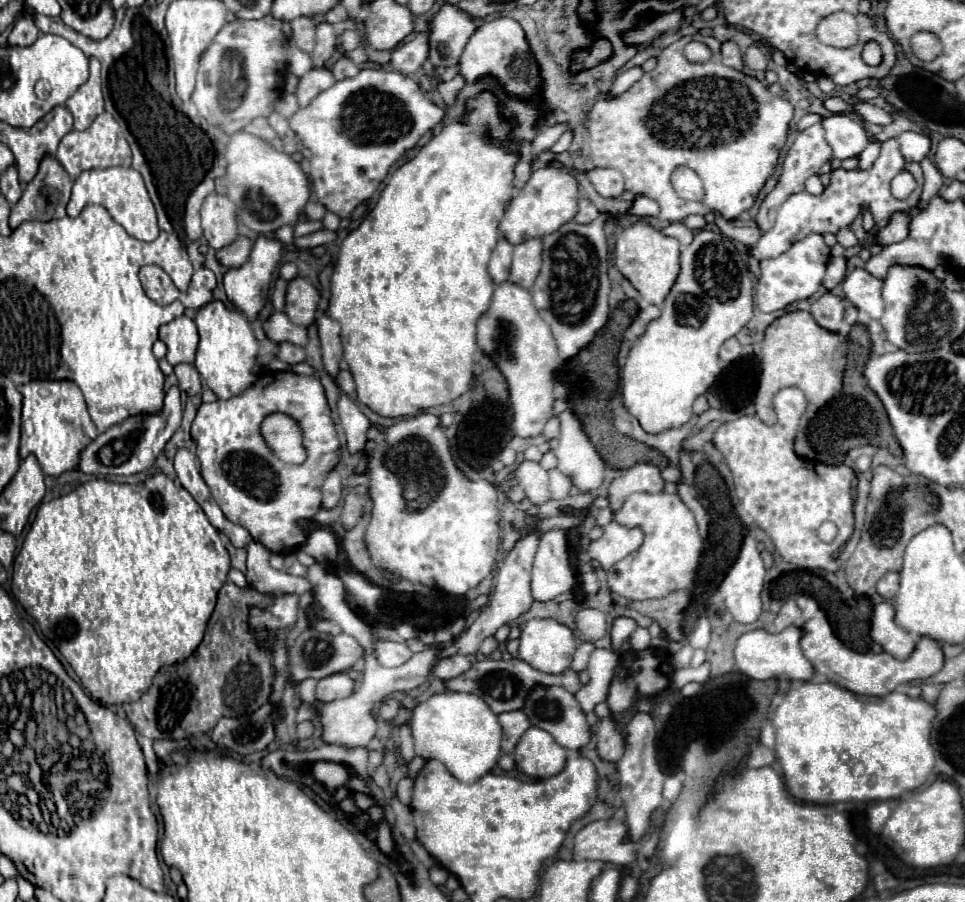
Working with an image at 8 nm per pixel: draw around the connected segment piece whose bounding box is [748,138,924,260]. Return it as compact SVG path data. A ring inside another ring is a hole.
M890 138L882 144L880 148L880 156L874 160L874 164L868 170L862 168L854 168L854 170L844 170L844 168L836 168L830 172L830 184L824 188L824 192L820 196L812 196L806 190L792 194L778 210L778 218L776 224L770 232L764 232L762 238L758 240L758 244L754 248L748 250L750 256L754 256L756 260L764 260L764 258L776 258L780 254L784 254L796 240L806 238L808 234L836 234L840 228L850 226L858 214L870 210L870 214L874 216L876 228L886 228L890 222L890 216L896 212L908 212L910 208L914 208L920 200L922 194L922 168L918 162L906 162L902 152L900 152L900 144L896 138ZM908 168L918 186L916 190L906 198L906 200L896 200L890 194L890 182L892 178L898 174L898 170Z

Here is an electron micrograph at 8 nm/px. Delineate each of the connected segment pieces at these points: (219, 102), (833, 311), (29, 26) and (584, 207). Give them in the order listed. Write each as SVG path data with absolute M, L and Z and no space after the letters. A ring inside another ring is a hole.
M270 16L226 24L200 60L196 90L192 94L200 116L226 134L242 130L258 116L268 118L280 98L278 82L282 80L278 68L284 68L284 44L286 36L282 34L282 24ZM234 100L238 100L236 110Z
M826 292L818 300L814 300L810 314L814 316L814 320L822 328L828 328L832 332L840 332L842 322L844 322L844 302L842 302L840 296Z
M22 16L22 18L14 24L14 28L12 28L12 32L10 32L10 36L8 36L8 44L30 46L30 44L38 38L38 34L40 34L40 32L38 32L34 20Z
M582 198L580 202L578 202L578 206L580 206L580 210L578 210L578 214L574 216L574 222L578 222L578 224L588 224L588 222L592 222L592 220L596 220L598 218L598 210L596 210L596 206L590 202L590 200L586 200L586 198Z

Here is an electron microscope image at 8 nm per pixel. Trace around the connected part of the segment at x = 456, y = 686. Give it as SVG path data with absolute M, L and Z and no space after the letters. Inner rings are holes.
M484 658L484 660L476 662L468 672L464 672L464 676L452 678L446 684L448 684L450 692L468 692L468 694L480 696L496 714L502 714L502 712L508 712L508 710L520 710L524 706L524 702L526 702L526 696L536 686L562 686L562 688L566 688L572 694L576 694L580 690L578 672L566 670L566 672L562 672L558 676L544 674L544 672L534 670L532 666L528 666L520 658L510 658L510 660Z

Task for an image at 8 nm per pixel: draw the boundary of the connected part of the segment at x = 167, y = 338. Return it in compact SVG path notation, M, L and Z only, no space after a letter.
M180 316L172 320L170 324L164 324L160 328L160 340L168 346L166 360L176 366L176 364L194 364L194 354L198 346L198 330L194 320L188 316Z

